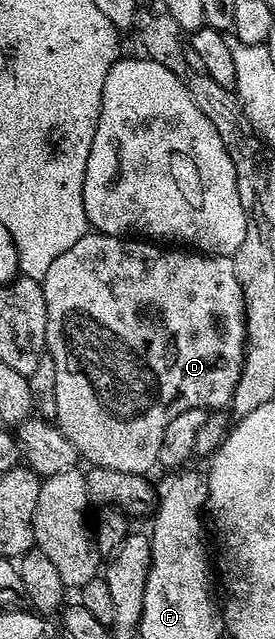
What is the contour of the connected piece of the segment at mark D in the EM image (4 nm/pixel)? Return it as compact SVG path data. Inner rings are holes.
M92 231L92 232L89 232L89 233L88 233L88 234L87 234L87 235L85 235L85 236L84 236L84 237L83 237L83 238L82 238L82 239L78 239L78 243L74 243L74 247L70 247L70 251L62 251L62 255L58 255L58 259L54 259L54 263L50 263L50 271L46 271L46 275L45 275L45 276L44 276L44 279L43 279L43 282L42 282L42 284L43 284L43 286L44 286L44 298L45 298L45 299L46 299L46 315L47 315L47 316L48 316L48 344L47 344L47 346L46 346L46 349L47 349L47 352L48 352L48 353L49 353L49 354L50 354L50 356L52 356L52 358L53 358L53 359L54 359L54 367L55 367L55 368L56 368L56 384L55 384L55 386L54 386L54 421L55 421L55 424L56 424L56 425L57 425L57 426L58 426L58 428L59 428L59 430L60 430L60 432L61 432L61 433L63 433L63 434L64 434L64 438L65 438L65 439L67 439L67 441L68 441L68 442L69 442L69 443L71 443L71 444L72 444L72 446L73 446L73 447L75 447L75 449L76 449L76 451L77 451L77 454L79 454L79 456L80 456L80 457L81 457L81 458L83 458L83 460L84 460L84 457L85 457L85 459L86 459L86 460L88 460L88 461L92 461L92 462L88 462L88 463L91 463L91 464L92 464L92 465L93 465L93 466L96 466L96 467L99 467L99 468L102 468L102 469L117 469L117 470L118 470L118 471L122 471L122 472L123 472L123 473L142 473L142 474L147 474L147 473L148 473L148 472L149 472L149 470L148 470L148 468L150 468L150 467L151 467L151 465L153 465L153 466L155 466L155 465L156 465L156 464L157 464L157 459L156 459L156 456L157 456L157 455L158 455L158 451L159 451L159 450L160 450L160 444L161 444L161 443L162 443L162 439L163 439L163 438L164 438L164 432L165 432L165 431L166 431L166 427L167 427L167 426L168 426L168 424L169 424L169 423L170 423L170 419L174 419L174 415L178 415L178 414L179 414L179 413L181 413L181 412L182 412L182 411L190 411L190 410L191 410L191 409L203 409L203 410L205 410L205 411L213 411L213 410L223 410L223 409L224 409L224 408L225 408L225 406L227 406L227 405L228 405L228 404L229 404L229 402L231 402L231 399L232 399L232 393L233 393L233 392L234 392L234 391L235 391L235 387L236 387L236 385L237 385L237 384L238 384L238 383L239 383L239 382L240 382L240 373L241 373L241 372L242 372L242 371L243 371L243 367L244 367L244 359L245 359L245 350L246 350L246 338L245 338L245 286L246 286L246 285L245 285L245 282L244 282L244 281L242 281L242 280L241 280L241 276L240 276L240 274L239 274L239 272L238 272L238 266L237 266L237 264L236 264L236 262L235 262L235 260L233 260L233 258L232 258L232 257L231 257L231 256L217 256L217 255L205 255L205 254L204 254L204 253L203 253L203 252L200 252L200 251L193 251L193 252L194 252L194 253L179 253L179 251L178 251L178 250L176 250L176 249L159 249L159 247L158 247L158 246L156 246L156 245L147 245L147 243L146 243L146 242L144 242L144 241L147 241L147 240L144 240L144 239L136 239L136 240L140 240L140 241L124 241L124 240L128 240L128 239L121 239L121 238L120 238L120 237L119 237L119 236L116 236L116 235L105 235L105 234L103 234L103 233L101 233L101 232L99 232L99 231Z

